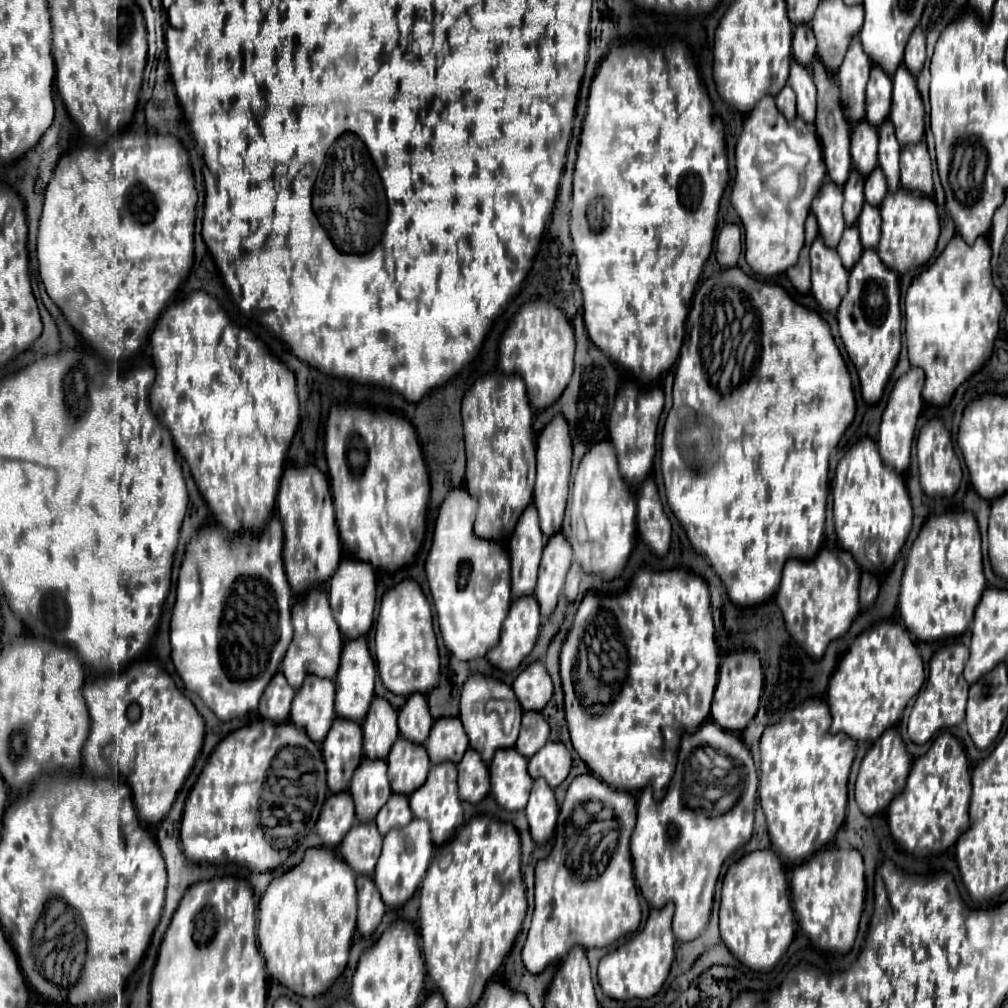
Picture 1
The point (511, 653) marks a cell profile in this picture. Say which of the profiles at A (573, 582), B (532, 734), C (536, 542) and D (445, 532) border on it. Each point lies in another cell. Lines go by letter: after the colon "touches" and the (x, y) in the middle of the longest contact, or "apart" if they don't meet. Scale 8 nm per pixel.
A: apart
B: apart
C: touches (522, 596)
D: touches (500, 630)

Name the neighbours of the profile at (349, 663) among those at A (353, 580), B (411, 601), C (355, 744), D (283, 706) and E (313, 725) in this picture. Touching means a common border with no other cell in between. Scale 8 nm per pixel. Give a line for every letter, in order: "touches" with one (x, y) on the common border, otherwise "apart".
A: touches (355, 639)
B: touches (375, 665)
C: touches (349, 720)
D: apart
E: touches (334, 700)

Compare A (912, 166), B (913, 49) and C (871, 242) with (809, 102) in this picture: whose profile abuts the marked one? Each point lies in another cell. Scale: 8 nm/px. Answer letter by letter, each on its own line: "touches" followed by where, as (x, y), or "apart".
A: apart
B: apart
C: apart

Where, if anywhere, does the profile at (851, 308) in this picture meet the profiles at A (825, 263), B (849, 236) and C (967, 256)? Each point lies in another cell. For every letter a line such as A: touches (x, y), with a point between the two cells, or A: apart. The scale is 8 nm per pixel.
A: touches (845, 293)
B: touches (856, 262)
C: touches (903, 323)

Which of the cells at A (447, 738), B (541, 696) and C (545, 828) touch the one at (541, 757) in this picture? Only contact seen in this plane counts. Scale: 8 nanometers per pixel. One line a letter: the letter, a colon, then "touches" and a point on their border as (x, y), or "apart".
A: apart
B: apart
C: touches (546, 782)

